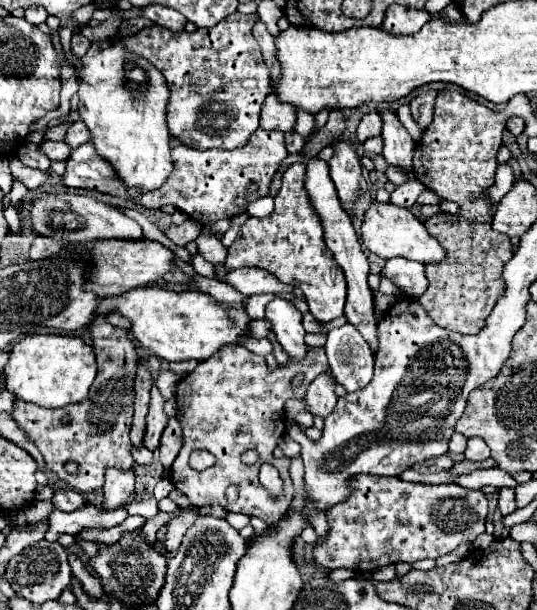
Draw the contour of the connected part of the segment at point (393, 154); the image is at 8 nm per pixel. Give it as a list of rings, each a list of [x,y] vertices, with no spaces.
[[[382,110],[382,138],[384,138],[384,158],[388,166],[400,166],[412,172],[412,156],[414,156],[414,140],[398,120],[394,110]]]

